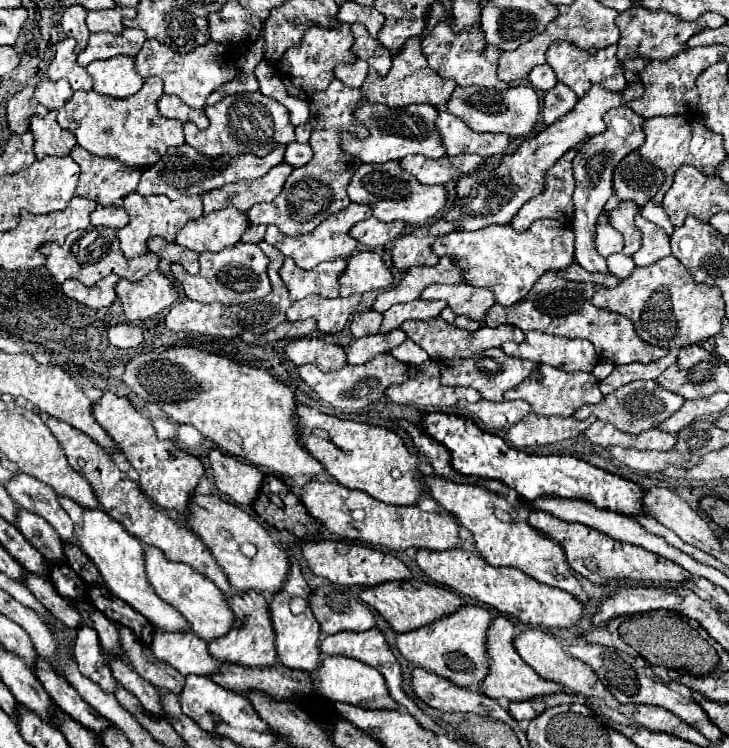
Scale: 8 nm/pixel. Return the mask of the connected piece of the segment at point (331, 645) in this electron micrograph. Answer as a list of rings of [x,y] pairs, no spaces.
[[[370,628],[370,630],[366,630],[366,632],[338,632],[338,634],[334,634],[334,636],[326,636],[326,638],[322,640],[322,644],[320,644],[320,650],[322,650],[324,654],[350,656],[350,658],[356,658],[356,660],[360,660],[360,662],[370,664],[372,668],[376,668],[376,670],[386,678],[390,696],[392,696],[400,706],[404,706],[424,728],[428,728],[428,730],[432,730],[432,732],[438,732],[438,730],[440,730],[440,726],[438,726],[430,716],[426,716],[426,714],[404,694],[404,690],[402,690],[400,664],[398,664],[396,656],[392,654],[392,650],[388,648],[388,644],[386,644],[386,640],[384,640],[384,636],[382,636],[382,632],[380,632],[378,628]]]

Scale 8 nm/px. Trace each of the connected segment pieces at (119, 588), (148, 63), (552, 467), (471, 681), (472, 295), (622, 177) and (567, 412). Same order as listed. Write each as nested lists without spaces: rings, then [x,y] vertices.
[[[58,496],[58,502],[74,522],[74,536],[78,538],[80,548],[96,564],[96,568],[104,580],[104,586],[114,596],[118,596],[120,600],[130,604],[148,622],[152,622],[154,626],[158,626],[166,632],[188,630],[184,616],[178,610],[174,610],[170,604],[160,600],[156,596],[156,592],[152,590],[152,586],[148,584],[148,578],[144,572],[144,552],[142,552],[138,538],[134,538],[130,532],[126,532],[126,528],[120,526],[114,518],[110,518],[102,508],[84,508],[84,506],[76,504],[74,500],[62,498],[62,496]]]
[[[146,40],[146,44],[142,46],[142,50],[136,56],[136,72],[142,78],[150,78],[150,76],[162,78],[164,94],[174,94],[188,106],[202,110],[206,106],[206,98],[218,86],[234,80],[238,70],[234,68],[232,54],[226,48],[222,48],[222,44],[216,44],[212,40],[204,46],[194,48],[188,54],[176,54],[170,48],[166,48],[166,44],[162,44],[158,40]]]
[[[428,412],[420,418],[422,428],[436,442],[444,444],[452,458],[452,468],[464,476],[500,480],[508,488],[516,490],[526,500],[540,496],[562,496],[562,498],[584,498],[592,500],[598,508],[608,508],[618,514],[636,516],[642,514],[642,490],[638,484],[624,480],[616,474],[600,470],[574,456],[538,456],[526,454],[508,446],[500,436],[482,432],[470,418],[444,412]]]
[[[466,604],[460,606],[456,612],[424,626],[418,630],[410,630],[396,636],[396,648],[398,652],[412,664],[426,668],[428,672],[434,672],[456,686],[464,686],[470,690],[478,690],[480,682],[484,680],[488,672],[488,658],[486,658],[486,630],[492,622],[490,610]]]
[[[432,284],[424,288],[422,296],[424,300],[446,300],[452,312],[466,316],[470,320],[476,320],[478,324],[484,324],[488,308],[496,304],[494,294],[488,288],[476,288],[470,284]]]
[[[636,152],[628,154],[614,174],[614,190],[620,200],[632,200],[636,206],[644,206],[656,196],[664,182],[660,168],[650,166]]]
[[[542,364],[536,374],[526,378],[522,384],[506,392],[506,400],[526,400],[532,406],[534,414],[540,416],[572,416],[578,408],[586,404],[602,402],[602,392],[598,390],[598,380],[588,372],[564,372]]]

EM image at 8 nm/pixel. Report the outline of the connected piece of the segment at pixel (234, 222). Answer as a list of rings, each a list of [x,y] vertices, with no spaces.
[[[236,208],[218,210],[188,222],[176,236],[176,244],[194,252],[220,252],[228,242],[238,242],[248,228],[248,216]]]

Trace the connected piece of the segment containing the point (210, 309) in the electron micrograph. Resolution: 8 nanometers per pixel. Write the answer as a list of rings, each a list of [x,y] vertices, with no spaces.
[[[265,241],[259,242],[258,246],[264,250],[264,254],[270,258],[270,284],[272,284],[272,292],[258,302],[248,302],[248,304],[240,304],[240,306],[222,306],[222,304],[200,304],[200,302],[192,302],[192,300],[182,300],[178,304],[174,304],[166,316],[166,326],[174,332],[194,332],[194,334],[206,334],[206,336],[222,336],[222,338],[234,338],[240,336],[242,332],[268,332],[272,328],[276,328],[278,324],[282,324],[286,320],[286,310],[294,304],[294,300],[290,300],[288,288],[284,286],[282,278],[280,278],[280,268],[284,264],[284,256],[282,252],[278,252],[274,246],[270,246]]]

